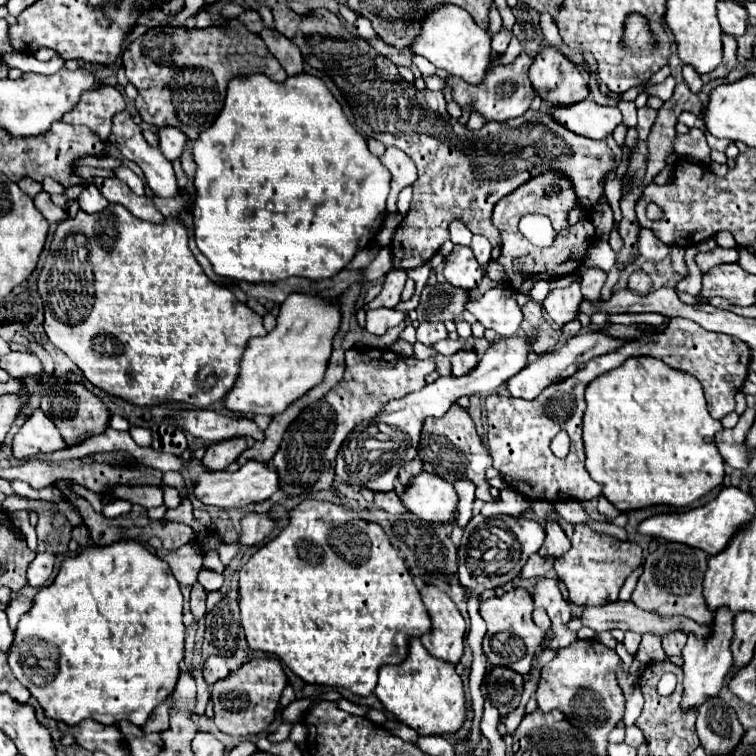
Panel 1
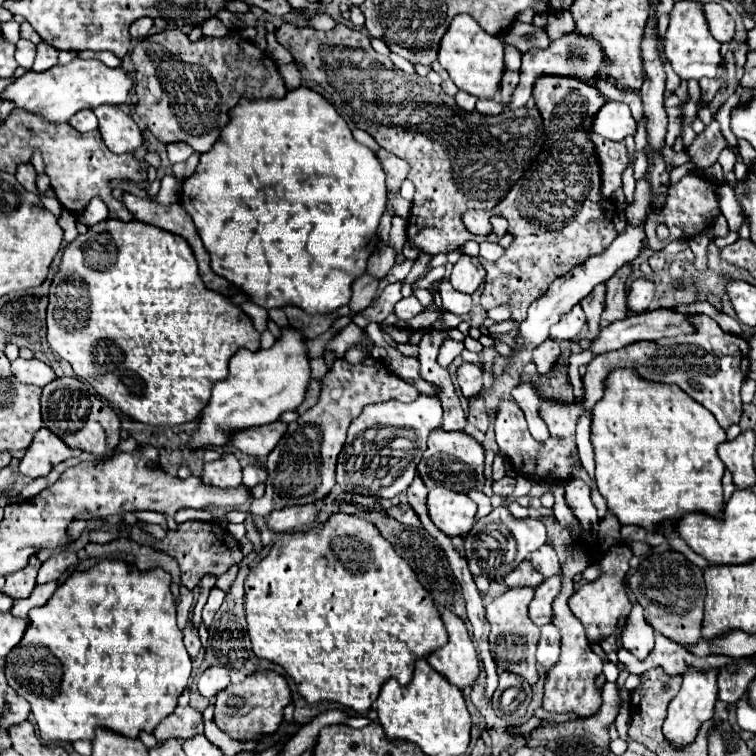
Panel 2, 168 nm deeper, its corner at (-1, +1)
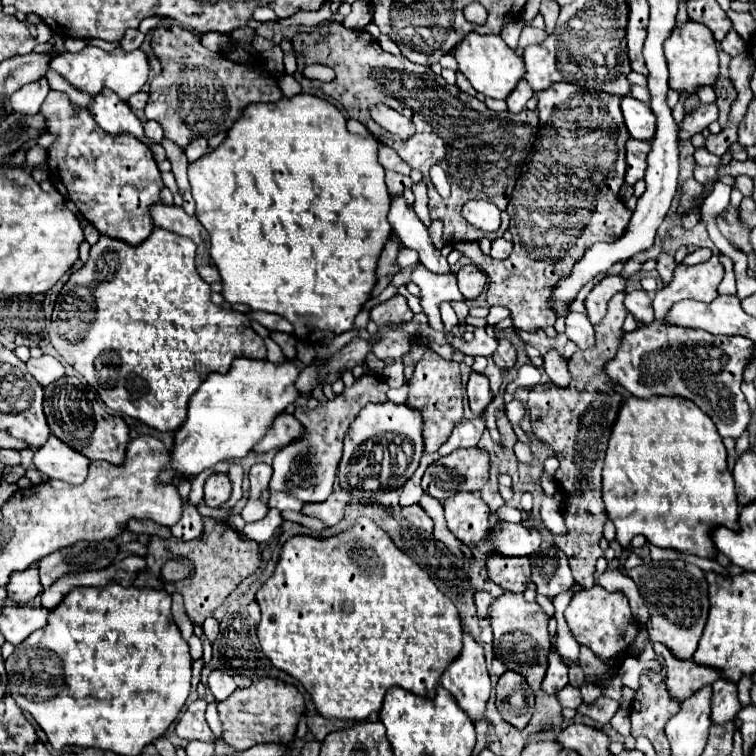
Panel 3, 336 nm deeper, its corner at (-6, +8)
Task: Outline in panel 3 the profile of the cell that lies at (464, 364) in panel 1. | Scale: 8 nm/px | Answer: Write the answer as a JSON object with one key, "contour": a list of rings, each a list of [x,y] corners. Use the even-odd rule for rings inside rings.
{"contour":[[[473,371],[467,383],[467,397],[469,397],[469,405],[471,411],[475,415],[481,415],[485,411],[485,407],[489,405],[489,401],[493,399],[491,389],[489,389],[489,379],[483,373]]]}

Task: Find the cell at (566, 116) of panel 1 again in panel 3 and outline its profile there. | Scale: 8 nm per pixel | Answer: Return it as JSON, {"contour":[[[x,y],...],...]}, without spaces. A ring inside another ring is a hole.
{"contour":[[[621,97],[621,111],[623,111],[627,131],[633,139],[649,141],[653,137],[655,115],[651,113],[651,109],[645,103],[641,103],[633,97]]]}

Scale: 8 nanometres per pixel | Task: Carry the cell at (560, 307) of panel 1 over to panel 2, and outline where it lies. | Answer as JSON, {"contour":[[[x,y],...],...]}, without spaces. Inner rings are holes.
{"contour":[[[576,306],[574,310],[570,310],[570,314],[566,314],[566,318],[562,318],[562,322],[552,326],[550,338],[552,340],[574,340],[580,334],[584,324],[586,324],[586,316],[582,314],[582,308]]]}

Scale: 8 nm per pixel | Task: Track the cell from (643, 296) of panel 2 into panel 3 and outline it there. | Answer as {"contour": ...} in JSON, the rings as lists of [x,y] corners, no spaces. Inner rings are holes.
{"contour":[[[631,291],[625,297],[625,307],[631,311],[631,315],[635,319],[641,319],[643,323],[651,323],[653,321],[653,307],[651,307],[651,297],[647,295],[647,291]]]}

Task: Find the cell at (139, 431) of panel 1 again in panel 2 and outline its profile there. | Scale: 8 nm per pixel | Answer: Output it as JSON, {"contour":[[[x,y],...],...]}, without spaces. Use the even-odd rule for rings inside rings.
{"contour":[[[40,428],[38,434],[34,436],[34,442],[30,444],[30,450],[26,450],[26,454],[20,462],[20,472],[30,478],[48,476],[56,464],[66,462],[80,454],[82,454],[80,450],[72,450],[70,446],[66,446],[48,428]]]}

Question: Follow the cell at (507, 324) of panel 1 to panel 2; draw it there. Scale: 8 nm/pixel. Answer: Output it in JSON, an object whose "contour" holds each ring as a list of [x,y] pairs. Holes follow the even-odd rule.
{"contour":[[[444,278],[440,280],[438,284],[438,292],[440,292],[440,298],[444,302],[444,306],[448,308],[448,312],[452,314],[458,314],[458,316],[466,316],[468,310],[470,310],[470,304],[472,304],[472,298],[468,294],[460,294],[452,288],[452,284]]]}

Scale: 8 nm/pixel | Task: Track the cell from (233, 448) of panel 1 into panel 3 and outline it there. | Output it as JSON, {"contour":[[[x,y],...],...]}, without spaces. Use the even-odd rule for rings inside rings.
{"contour":[[[213,473],[205,481],[205,503],[209,507],[219,507],[231,497],[231,479],[227,473]]]}

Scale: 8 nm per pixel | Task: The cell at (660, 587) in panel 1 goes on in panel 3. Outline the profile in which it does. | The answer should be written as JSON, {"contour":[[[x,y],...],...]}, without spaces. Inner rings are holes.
{"contour":[[[639,565],[635,569],[629,569],[627,575],[635,581],[645,605],[649,607],[647,631],[649,631],[651,643],[659,641],[667,645],[675,653],[675,657],[691,659],[693,653],[697,651],[697,643],[701,639],[707,613],[709,613],[705,573],[695,565],[685,565],[683,569],[675,569],[671,565],[667,567]]]}

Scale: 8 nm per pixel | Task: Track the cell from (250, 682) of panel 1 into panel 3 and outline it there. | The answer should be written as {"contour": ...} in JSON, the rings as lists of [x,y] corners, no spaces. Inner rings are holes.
{"contour":[[[261,677],[249,687],[235,689],[225,701],[217,703],[217,711],[223,723],[223,741],[235,749],[249,749],[257,743],[291,743],[297,731],[297,721],[301,713],[305,713],[305,703],[295,685],[275,677]]]}

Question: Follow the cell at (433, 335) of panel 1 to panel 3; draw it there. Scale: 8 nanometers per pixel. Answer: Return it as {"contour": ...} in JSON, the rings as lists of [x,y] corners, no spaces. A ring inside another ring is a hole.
{"contour":[[[427,349],[423,359],[415,365],[415,373],[411,377],[411,391],[407,405],[419,409],[425,417],[423,427],[423,441],[425,451],[435,453],[451,435],[453,427],[463,419],[463,395],[461,395],[461,375],[459,375],[459,363],[447,361],[439,357],[433,349]]]}

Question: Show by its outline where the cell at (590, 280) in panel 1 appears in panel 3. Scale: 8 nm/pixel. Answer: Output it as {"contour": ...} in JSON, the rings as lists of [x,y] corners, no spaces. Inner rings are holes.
{"contour":[[[607,275],[603,277],[585,297],[585,307],[591,323],[601,323],[601,319],[607,313],[607,301],[617,293],[625,291],[625,279],[619,275]]]}

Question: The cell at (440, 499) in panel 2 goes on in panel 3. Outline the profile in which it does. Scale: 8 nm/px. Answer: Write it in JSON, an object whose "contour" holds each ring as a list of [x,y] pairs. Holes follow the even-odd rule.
{"contour":[[[457,491],[443,501],[449,531],[465,545],[477,545],[491,529],[489,507],[477,493]]]}

